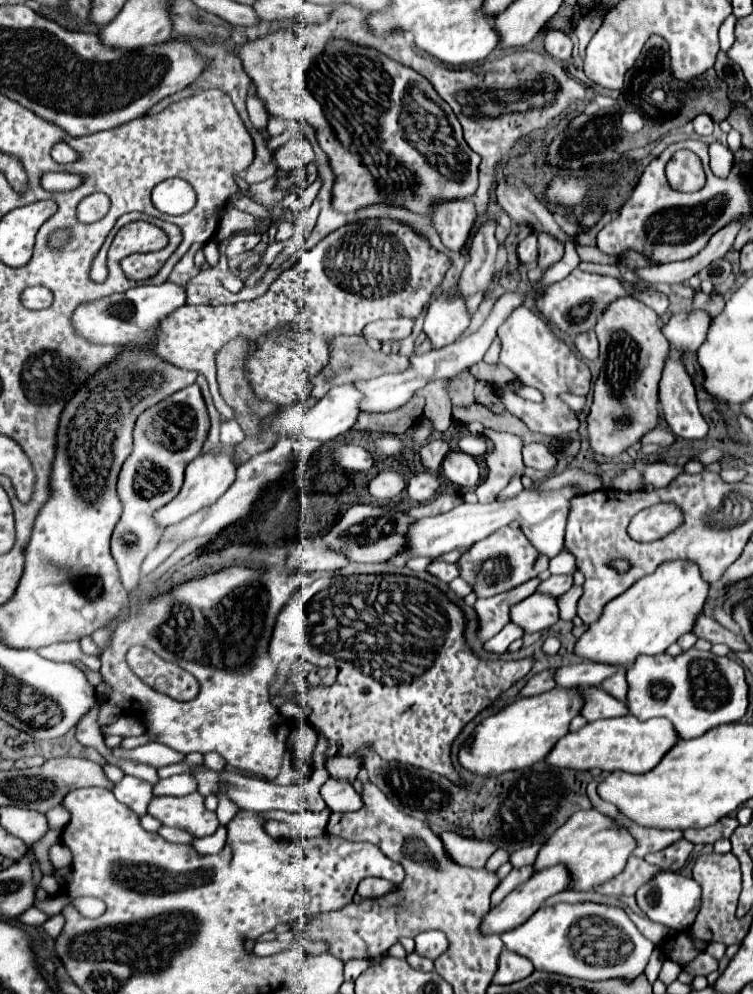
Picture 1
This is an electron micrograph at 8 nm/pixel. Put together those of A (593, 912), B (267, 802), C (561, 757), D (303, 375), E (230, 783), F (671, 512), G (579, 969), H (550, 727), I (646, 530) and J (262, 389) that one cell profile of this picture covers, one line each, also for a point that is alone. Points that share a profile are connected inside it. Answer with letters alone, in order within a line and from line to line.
A G
B E
C
D J
F I
H

